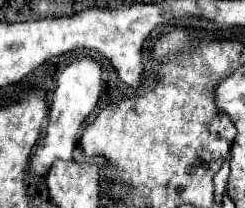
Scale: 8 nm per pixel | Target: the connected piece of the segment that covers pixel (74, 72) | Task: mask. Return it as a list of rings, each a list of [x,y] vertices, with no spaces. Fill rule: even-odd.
[[[78,58],[70,62],[60,74],[58,74],[58,88],[54,90],[52,104],[50,104],[50,118],[46,124],[46,134],[42,136],[42,142],[36,146],[36,152],[30,162],[30,170],[34,174],[46,174],[54,160],[70,160],[72,152],[78,144],[80,128],[88,114],[98,104],[98,98],[104,90],[102,82],[102,68],[94,58]]]

